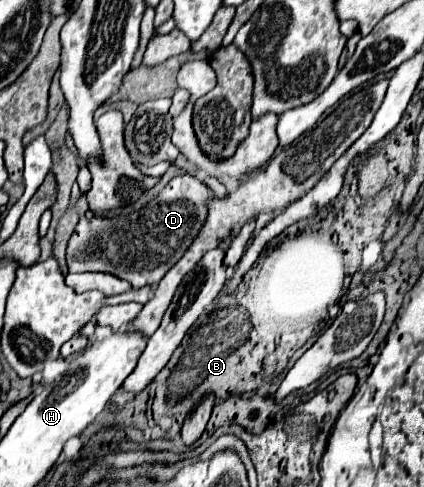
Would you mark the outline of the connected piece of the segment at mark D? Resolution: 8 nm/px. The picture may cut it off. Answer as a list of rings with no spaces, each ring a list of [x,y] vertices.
[[[190,174],[176,176],[172,178],[166,188],[152,198],[142,210],[126,214],[126,216],[94,216],[94,218],[80,218],[76,224],[74,234],[68,240],[66,248],[66,264],[68,272],[110,272],[126,282],[130,282],[132,288],[142,288],[146,284],[158,284],[162,276],[182,258],[186,248],[192,244],[196,234],[200,232],[204,220],[206,220],[206,202],[212,198],[212,192],[196,178]]]

